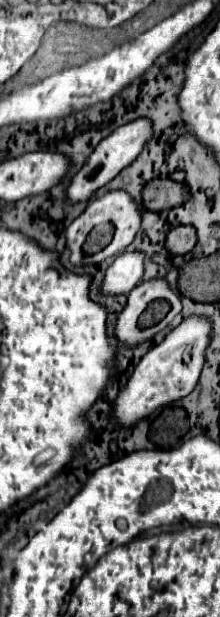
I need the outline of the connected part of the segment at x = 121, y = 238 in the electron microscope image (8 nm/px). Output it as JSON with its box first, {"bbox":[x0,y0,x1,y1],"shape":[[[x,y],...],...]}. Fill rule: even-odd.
{"bbox":[66,190,142,266],"shape":[[[110,190],[106,192],[104,196],[96,198],[94,202],[88,204],[88,208],[68,226],[66,230],[66,238],[68,238],[68,248],[70,248],[70,262],[74,266],[80,266],[80,264],[100,264],[102,260],[106,260],[108,256],[114,256],[118,252],[122,252],[136,236],[136,232],[140,230],[140,224],[142,224],[142,210],[140,206],[134,202],[134,198],[124,192],[124,190]],[[98,222],[112,222],[114,224],[114,238],[112,242],[98,254],[92,254],[92,256],[86,256],[82,246],[84,246],[84,240],[88,236],[88,232],[98,224]]]}

